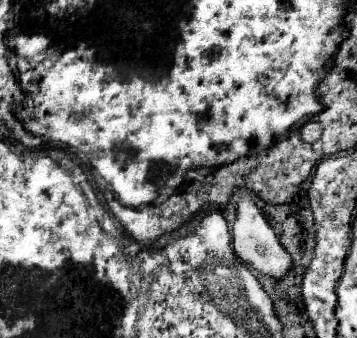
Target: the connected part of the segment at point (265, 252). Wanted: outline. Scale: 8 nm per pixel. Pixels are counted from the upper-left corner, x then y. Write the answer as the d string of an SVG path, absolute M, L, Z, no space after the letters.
M240 192L240 198L236 202L236 220L232 226L232 236L234 236L234 252L248 264L252 264L258 272L268 274L272 278L282 278L288 270L290 270L290 256L284 252L284 248L280 246L276 234L272 232L270 224L266 222L266 218L262 216L262 212L258 210L258 206L252 202L252 198L248 196L248 192Z

